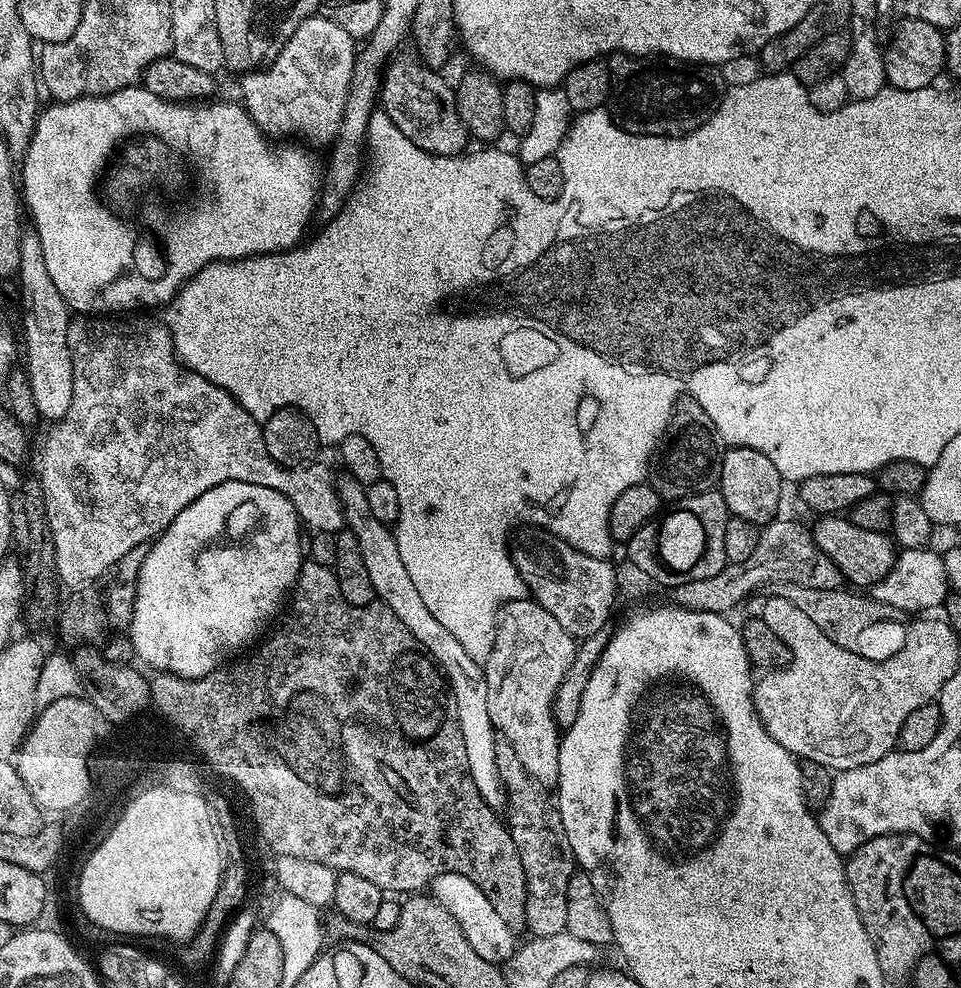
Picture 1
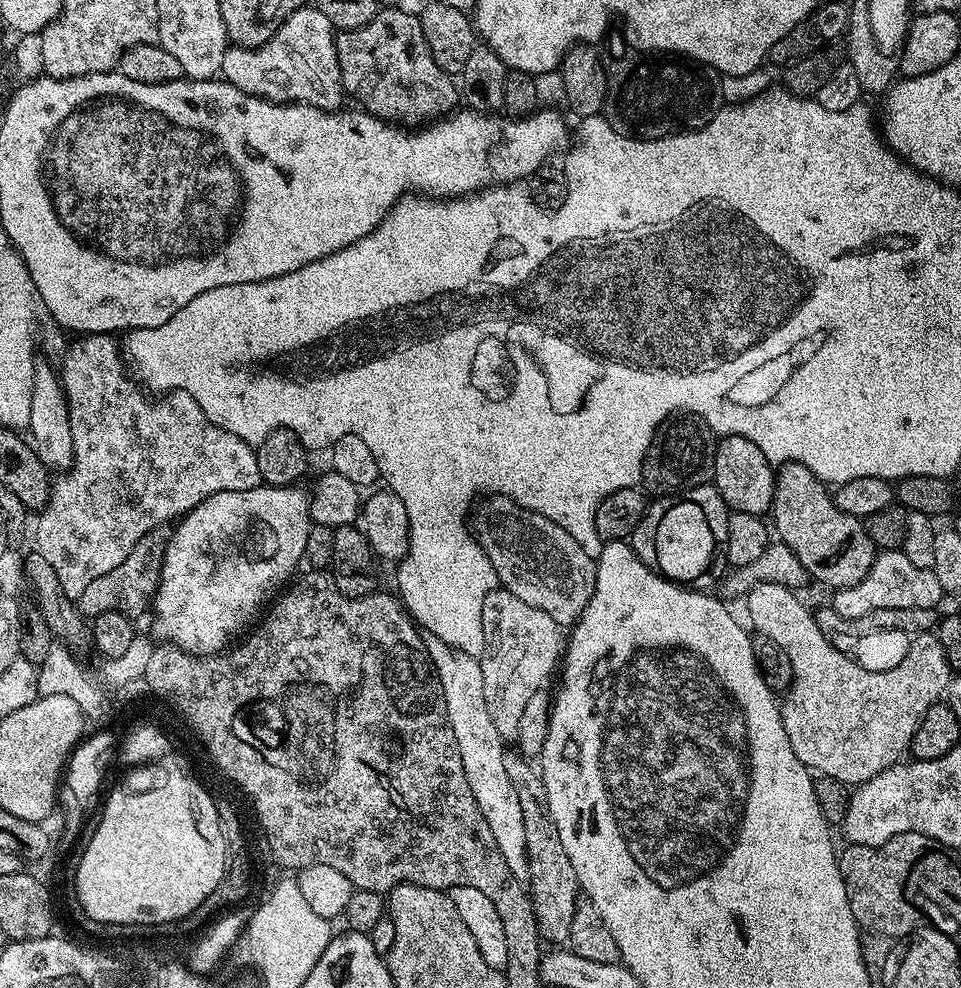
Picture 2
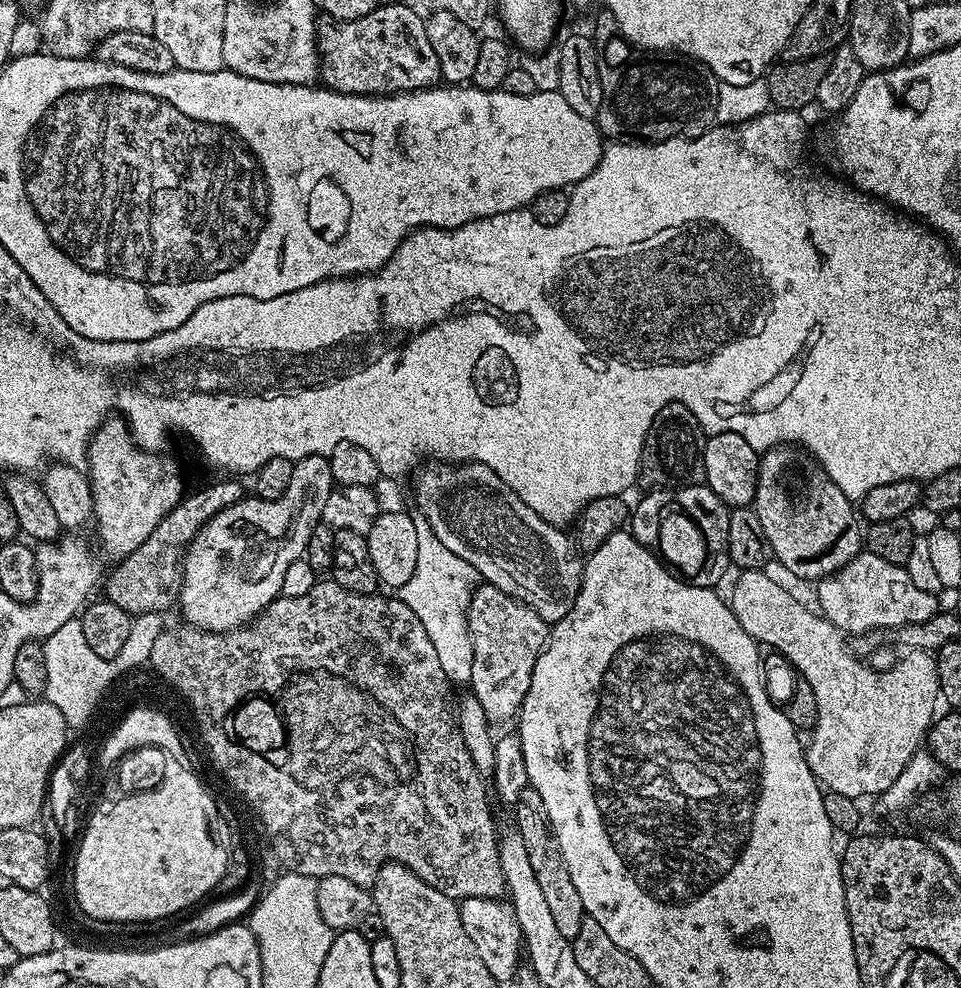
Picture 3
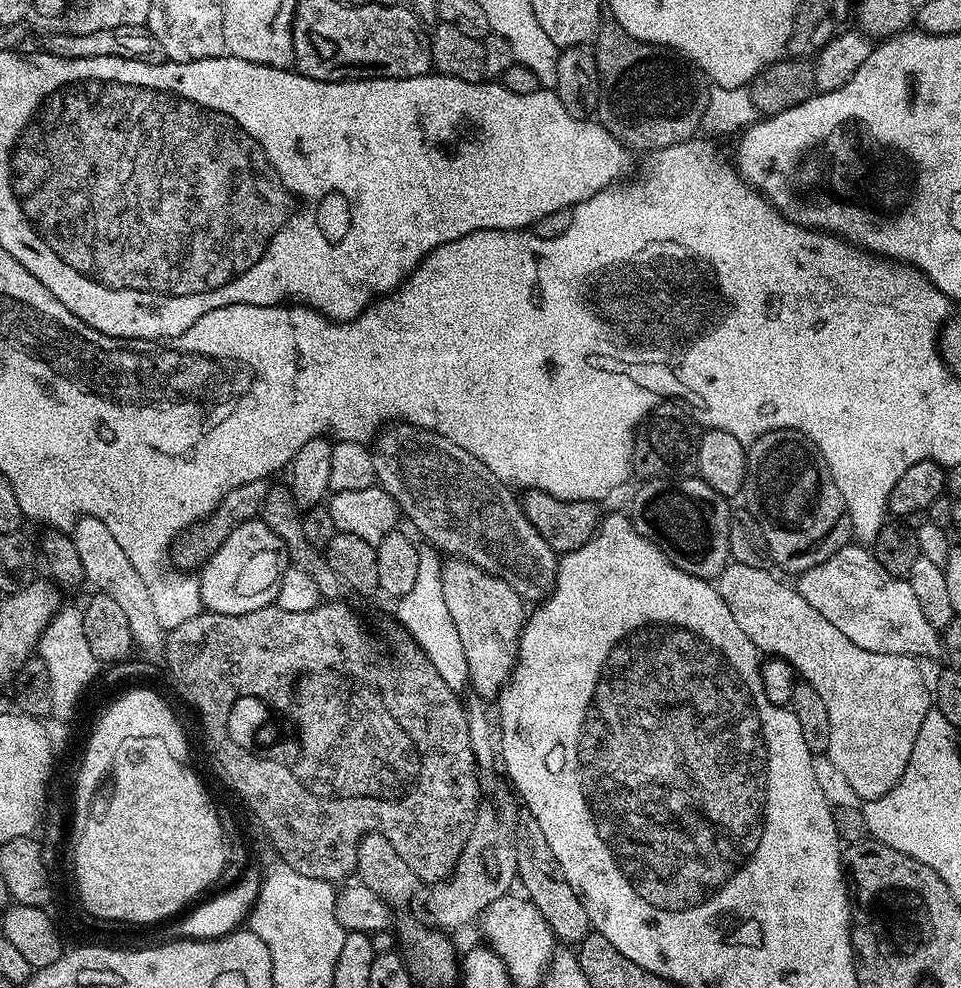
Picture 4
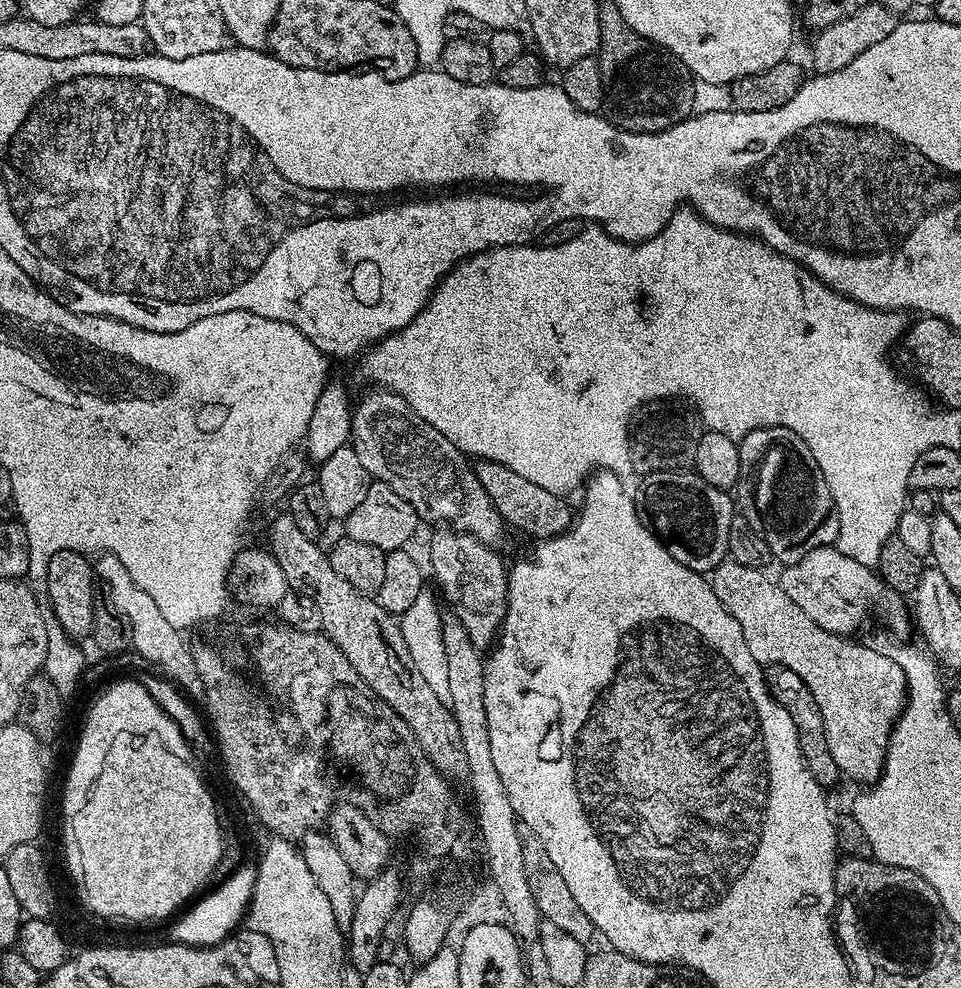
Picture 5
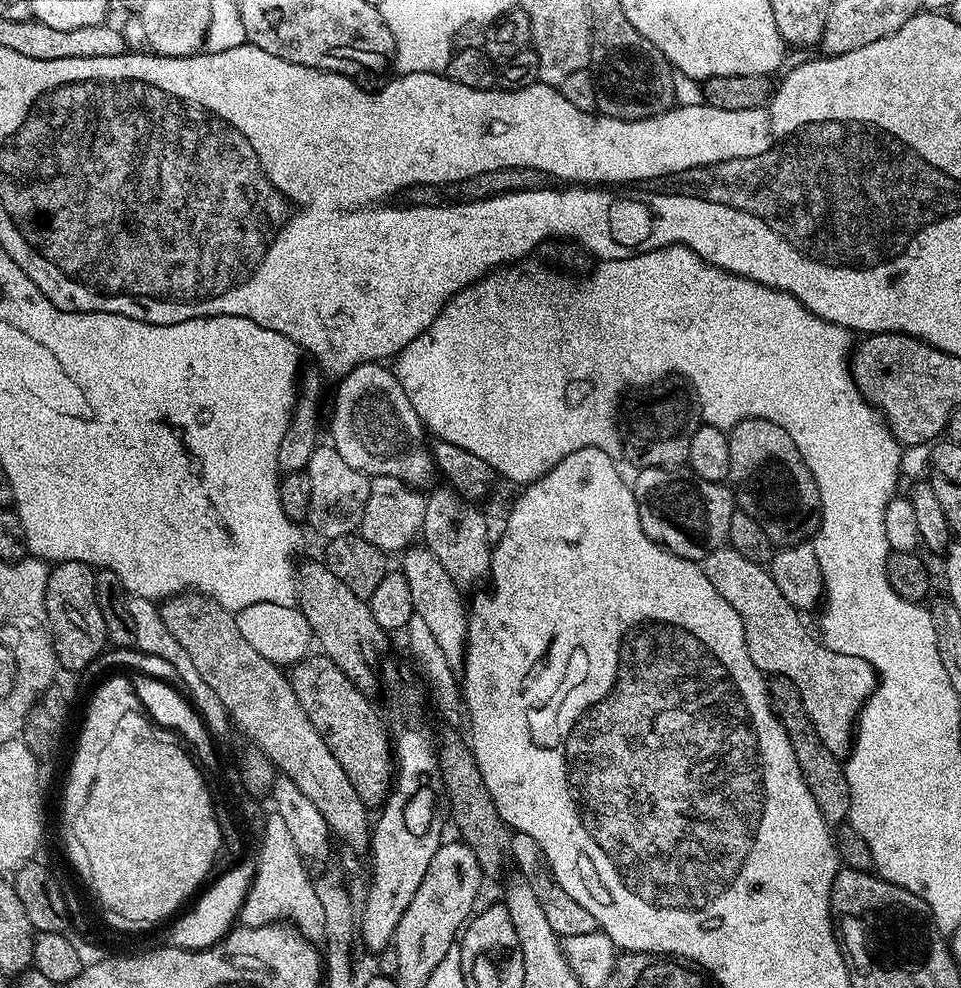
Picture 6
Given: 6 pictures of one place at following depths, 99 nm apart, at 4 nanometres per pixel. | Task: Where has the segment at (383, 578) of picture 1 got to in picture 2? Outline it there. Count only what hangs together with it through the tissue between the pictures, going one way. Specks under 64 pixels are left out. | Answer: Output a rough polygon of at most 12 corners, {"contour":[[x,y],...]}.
{"contour":[[431,634],[470,794],[527,881],[522,805],[505,737],[486,710],[480,661]]}

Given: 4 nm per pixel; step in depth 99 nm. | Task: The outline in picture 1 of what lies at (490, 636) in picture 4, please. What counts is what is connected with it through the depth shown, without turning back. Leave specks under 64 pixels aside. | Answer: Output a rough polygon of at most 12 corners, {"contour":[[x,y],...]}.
{"contour":[[531,598],[496,618],[482,666],[490,722],[541,786],[577,641]]}

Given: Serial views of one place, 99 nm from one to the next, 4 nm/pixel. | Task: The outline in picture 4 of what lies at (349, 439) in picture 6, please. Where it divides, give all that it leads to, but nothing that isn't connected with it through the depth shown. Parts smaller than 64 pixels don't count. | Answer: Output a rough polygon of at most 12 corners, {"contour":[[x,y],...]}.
{"contour":[[442,434],[374,440],[376,484],[431,547],[525,602],[558,553],[517,493]]}

